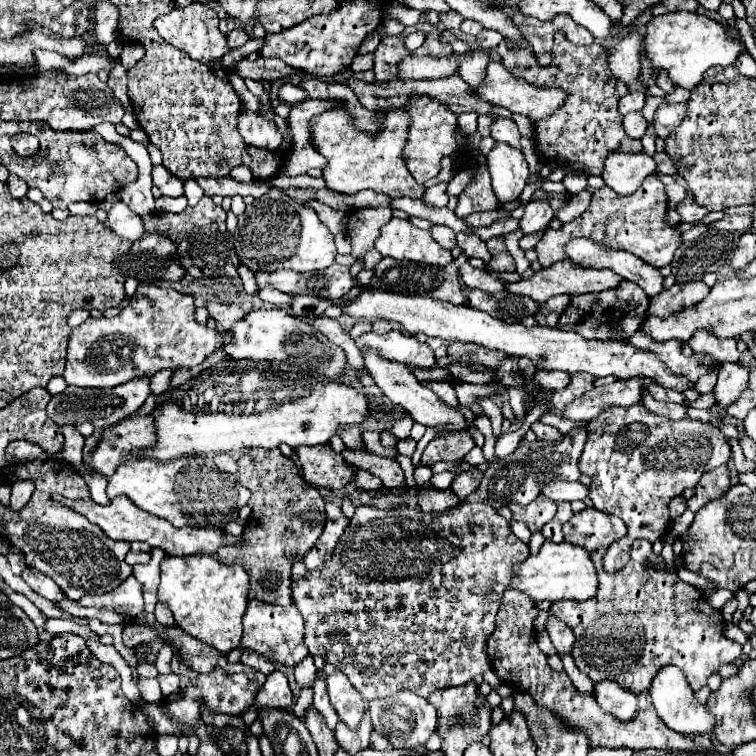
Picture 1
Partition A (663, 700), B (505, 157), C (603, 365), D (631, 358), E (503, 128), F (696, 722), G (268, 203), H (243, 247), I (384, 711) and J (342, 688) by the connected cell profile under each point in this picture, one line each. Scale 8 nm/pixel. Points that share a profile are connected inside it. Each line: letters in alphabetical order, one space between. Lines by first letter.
A F
B
C D
E
G H
I
J

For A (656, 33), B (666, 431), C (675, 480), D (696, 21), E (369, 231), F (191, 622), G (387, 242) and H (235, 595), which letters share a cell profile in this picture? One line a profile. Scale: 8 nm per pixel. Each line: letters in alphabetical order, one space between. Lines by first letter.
A D
B C
E
F H
G

